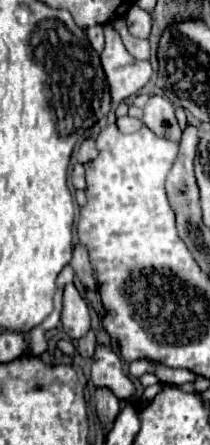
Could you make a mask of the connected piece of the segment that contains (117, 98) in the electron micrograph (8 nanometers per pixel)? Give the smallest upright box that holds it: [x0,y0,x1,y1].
[100,23,152,105]

